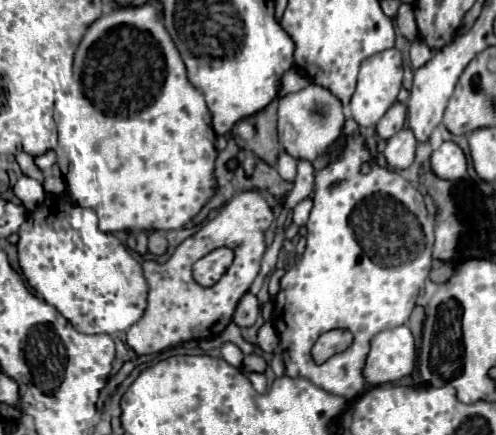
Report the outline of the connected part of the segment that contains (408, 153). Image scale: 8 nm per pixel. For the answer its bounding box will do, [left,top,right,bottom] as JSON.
[384,128,416,170]

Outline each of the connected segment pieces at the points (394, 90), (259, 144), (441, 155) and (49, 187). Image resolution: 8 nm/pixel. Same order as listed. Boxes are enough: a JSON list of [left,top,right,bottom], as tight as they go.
[[350,48,402,128],[250,100,280,166],[430,142,466,180],[44,176,66,194]]

